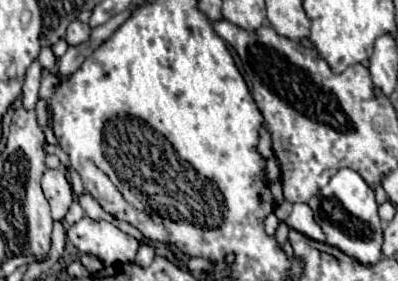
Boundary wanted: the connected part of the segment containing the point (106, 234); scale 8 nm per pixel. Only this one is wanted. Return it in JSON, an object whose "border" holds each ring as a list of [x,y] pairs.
{"border":[[[82,217],[78,223],[68,227],[66,235],[78,251],[88,251],[100,257],[104,265],[132,263],[140,249],[140,241],[132,235],[126,235],[108,221],[94,221],[90,217]]]}

